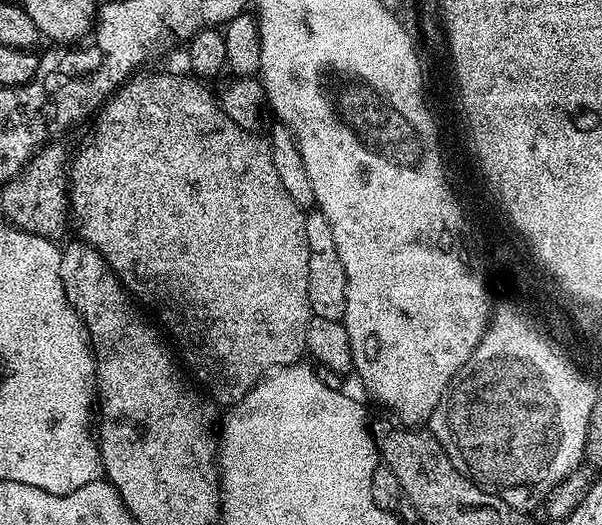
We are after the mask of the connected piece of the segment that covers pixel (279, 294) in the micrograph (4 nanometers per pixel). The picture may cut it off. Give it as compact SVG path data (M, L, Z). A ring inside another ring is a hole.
M172 72L140 75L133 75L108 97L108 103L95 117L96 125L93 126L88 141L77 150L76 157L70 160L70 167L66 172L70 212L74 217L74 224L76 222L80 227L79 239L104 259L121 284L145 309L152 308L153 314L160 319L159 327L172 335L171 343L174 348L176 343L175 351L179 359L186 368L188 363L189 370L196 375L195 383L217 405L235 406L273 370L297 363L305 355L306 330L313 318L308 289L310 246L306 246L306 212L298 206L298 202L290 199L290 194L286 194L286 189L282 187L278 170L274 170L274 158L270 158L267 139L250 130L242 130L242 126L234 123L220 108L219 99L214 95L213 89L211 92L204 85L207 83L191 75L175 76Z

